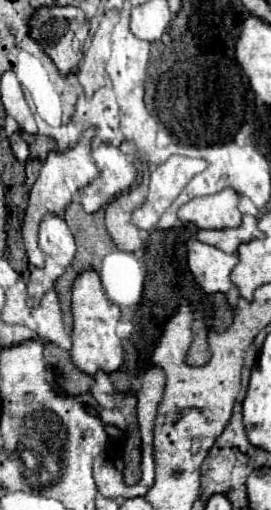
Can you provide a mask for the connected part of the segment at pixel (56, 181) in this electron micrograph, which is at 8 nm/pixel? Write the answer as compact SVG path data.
M85 129L83 137L75 143L75 147L69 147L65 151L51 151L47 155L47 159L43 161L43 167L39 171L39 177L35 181L35 185L29 191L29 203L25 209L25 217L23 217L23 227L21 227L21 235L23 235L23 243L25 243L25 251L29 257L29 263L35 267L43 267L43 251L37 247L37 229L39 223L43 219L45 213L61 213L65 211L65 207L71 203L73 195L77 195L77 191L81 187L85 187L89 181L93 181L99 171L95 167L95 161L91 157L91 139L95 135L95 129Z

